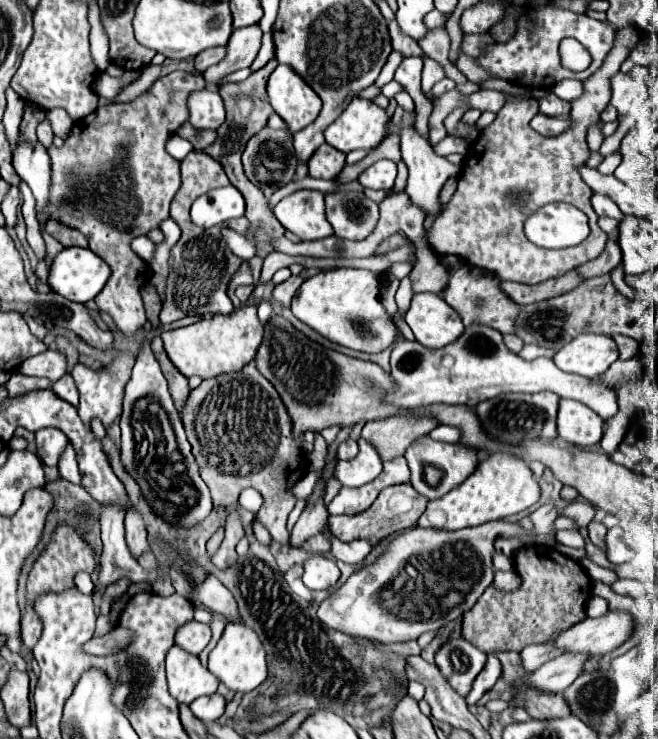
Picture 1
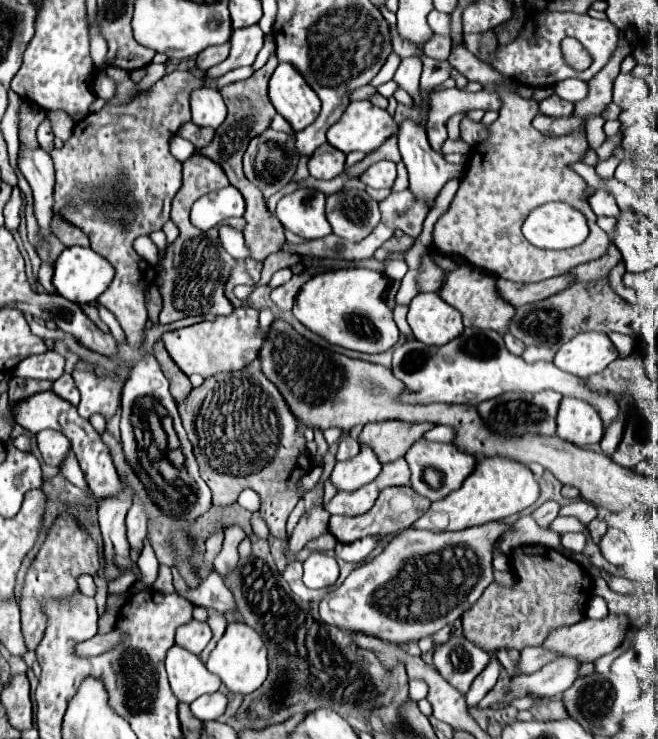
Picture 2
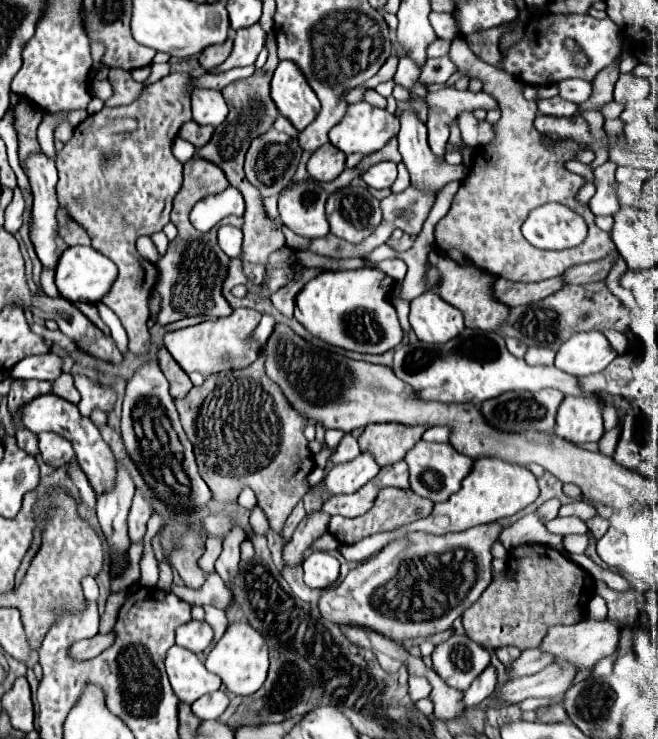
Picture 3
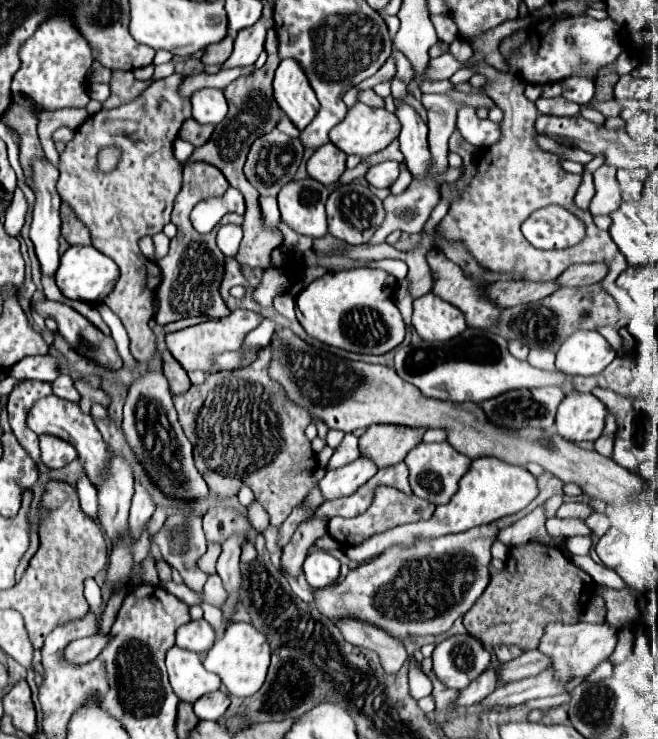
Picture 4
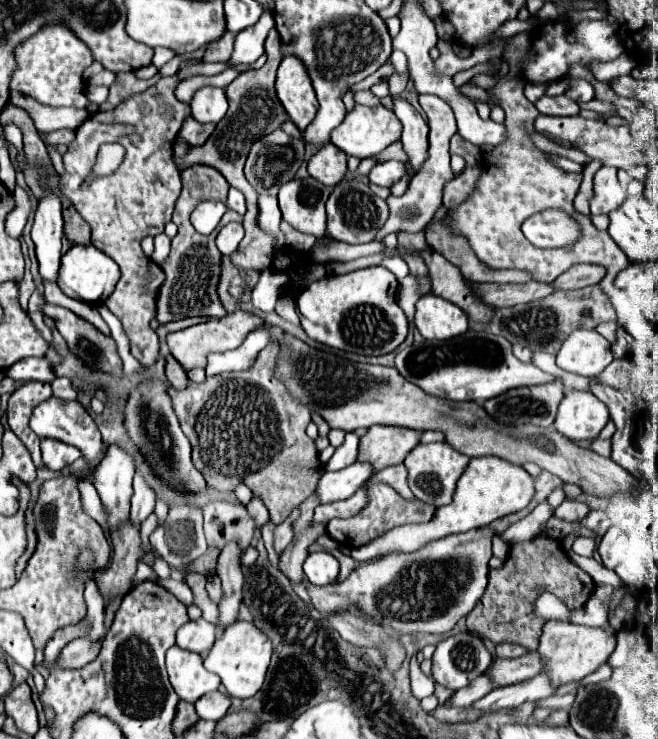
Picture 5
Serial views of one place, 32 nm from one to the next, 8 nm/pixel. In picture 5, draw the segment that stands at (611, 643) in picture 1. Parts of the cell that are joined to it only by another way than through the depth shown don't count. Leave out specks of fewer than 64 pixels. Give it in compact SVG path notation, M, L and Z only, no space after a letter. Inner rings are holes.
M550 620L544 626L538 652L546 658L544 672L550 676L554 686L562 686L574 680L582 680L592 674L600 664L604 664L616 648L616 636L606 628L592 628L582 624Z

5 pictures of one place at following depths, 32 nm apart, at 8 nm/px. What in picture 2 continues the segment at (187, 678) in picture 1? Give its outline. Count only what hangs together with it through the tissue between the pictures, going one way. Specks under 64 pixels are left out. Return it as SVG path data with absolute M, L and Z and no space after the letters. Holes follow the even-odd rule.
M172 646L168 650L166 672L172 694L178 698L178 702L192 704L196 698L212 694L220 688L220 678L208 672L208 668L196 654L180 646Z

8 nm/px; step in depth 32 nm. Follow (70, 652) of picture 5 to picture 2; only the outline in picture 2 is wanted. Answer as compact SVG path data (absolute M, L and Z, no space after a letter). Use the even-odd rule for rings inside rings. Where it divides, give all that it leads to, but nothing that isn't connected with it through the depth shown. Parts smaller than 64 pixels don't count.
M114 628L112 632L108 632L108 634L104 634L104 636L94 636L94 638L86 640L86 642L78 644L78 646L76 646L76 652L82 654L82 656L104 654L104 652L108 652L112 646L118 646L120 640L122 640L122 636L124 636L124 634L118 632L118 628Z

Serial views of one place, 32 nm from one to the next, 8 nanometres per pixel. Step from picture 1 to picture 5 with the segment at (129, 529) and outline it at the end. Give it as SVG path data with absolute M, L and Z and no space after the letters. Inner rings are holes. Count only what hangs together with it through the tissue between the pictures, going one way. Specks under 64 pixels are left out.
M140 474L134 476L134 496L130 508L130 522L140 528L140 524L154 512L154 492L146 486Z

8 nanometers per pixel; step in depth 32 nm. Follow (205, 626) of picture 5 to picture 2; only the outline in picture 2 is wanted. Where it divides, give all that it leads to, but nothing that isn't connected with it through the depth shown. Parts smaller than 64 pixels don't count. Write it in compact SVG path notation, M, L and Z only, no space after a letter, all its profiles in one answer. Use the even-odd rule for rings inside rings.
M190 620L188 624L176 630L176 644L192 654L200 654L208 646L210 638L212 638L210 626L198 620Z

